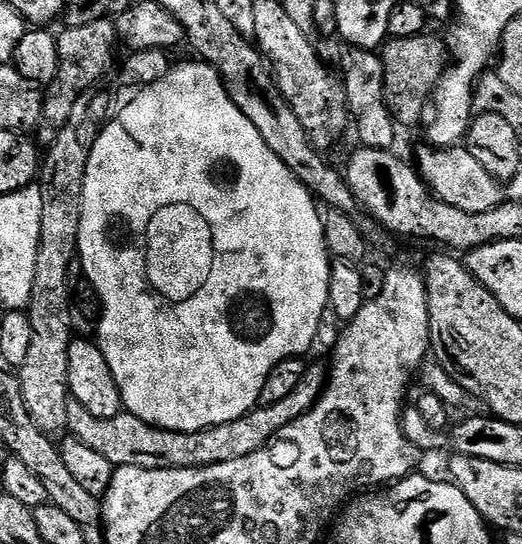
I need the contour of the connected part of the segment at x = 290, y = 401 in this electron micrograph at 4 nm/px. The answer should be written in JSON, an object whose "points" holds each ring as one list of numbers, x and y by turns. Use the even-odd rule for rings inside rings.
{"points":[[308,365,304,369,301,380,297,380,297,388,289,392,289,396,277,400,277,404,256,406,245,416,237,420,229,420,225,424,210,426,197,432,177,432,166,430,160,426,149,424,129,412,102,418,93,416,82,404,70,402,67,430,70,437,81,440,88,448,93,448,100,456,105,456,109,464,116,468,132,466,133,468,149,468,150,470,176,470,177,468,205,468,213,464,229,464,229,460,241,460,241,456,253,456,261,447,266,446,276,434,281,432,293,420,305,416,322,396,329,374,319,366]]}

